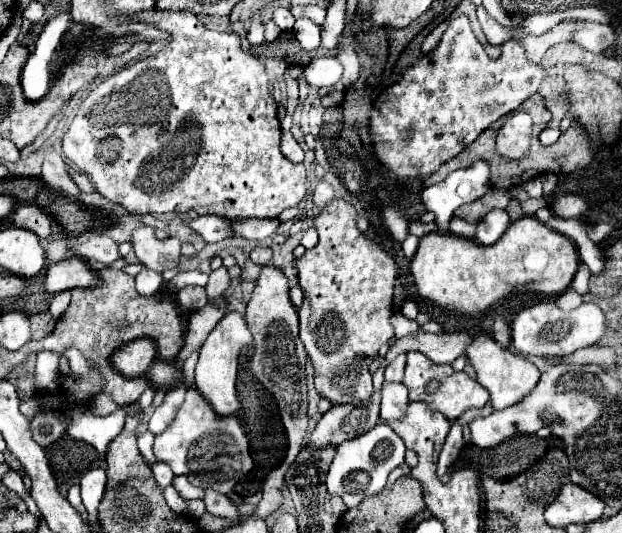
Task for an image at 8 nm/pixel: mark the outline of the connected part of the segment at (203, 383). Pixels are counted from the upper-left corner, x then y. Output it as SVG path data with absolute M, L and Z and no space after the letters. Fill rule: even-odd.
M227 311L201 347L199 361L195 367L195 387L211 403L217 415L223 417L233 415L239 409L239 403L235 399L235 375L239 369L239 351L241 347L247 347L251 343L253 343L253 335L249 331L245 315L239 311Z

